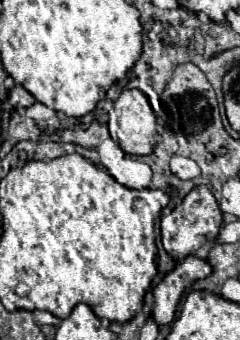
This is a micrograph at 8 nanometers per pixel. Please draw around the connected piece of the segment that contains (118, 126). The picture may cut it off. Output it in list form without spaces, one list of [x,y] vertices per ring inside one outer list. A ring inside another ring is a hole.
[[[124,90],[108,112],[109,134],[126,154],[146,156],[156,146],[156,116],[140,90]]]

